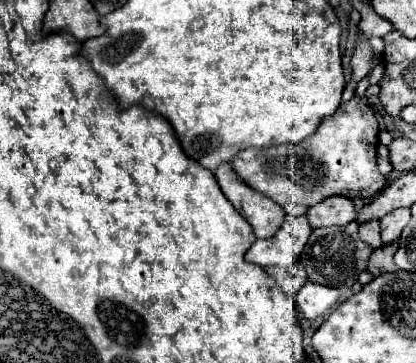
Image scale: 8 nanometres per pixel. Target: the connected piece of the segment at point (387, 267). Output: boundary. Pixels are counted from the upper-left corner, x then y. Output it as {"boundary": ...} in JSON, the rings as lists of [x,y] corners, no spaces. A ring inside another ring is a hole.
{"boundary":[[[393,242],[393,244],[385,244],[385,246],[381,246],[379,250],[375,250],[375,252],[371,254],[367,272],[373,274],[373,276],[379,276],[379,274],[383,274],[383,272],[393,272],[393,270],[397,270],[397,266],[393,264],[393,256],[395,256],[395,252],[397,252],[397,246],[399,246],[399,244]]]}

